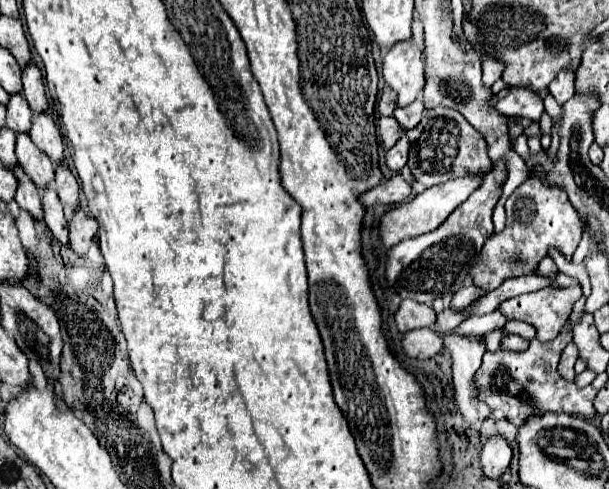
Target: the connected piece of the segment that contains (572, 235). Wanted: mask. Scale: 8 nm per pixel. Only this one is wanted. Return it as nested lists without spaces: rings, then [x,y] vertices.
[[[527,179],[519,185],[513,195],[507,199],[507,225],[501,233],[493,233],[483,251],[483,261],[471,269],[471,279],[477,287],[485,291],[497,289],[505,279],[529,275],[537,263],[547,255],[549,247],[561,249],[561,253],[571,259],[579,239],[581,239],[581,225],[579,215],[571,207],[567,193],[559,191],[559,187],[547,187],[547,183],[539,183],[539,179]]]

